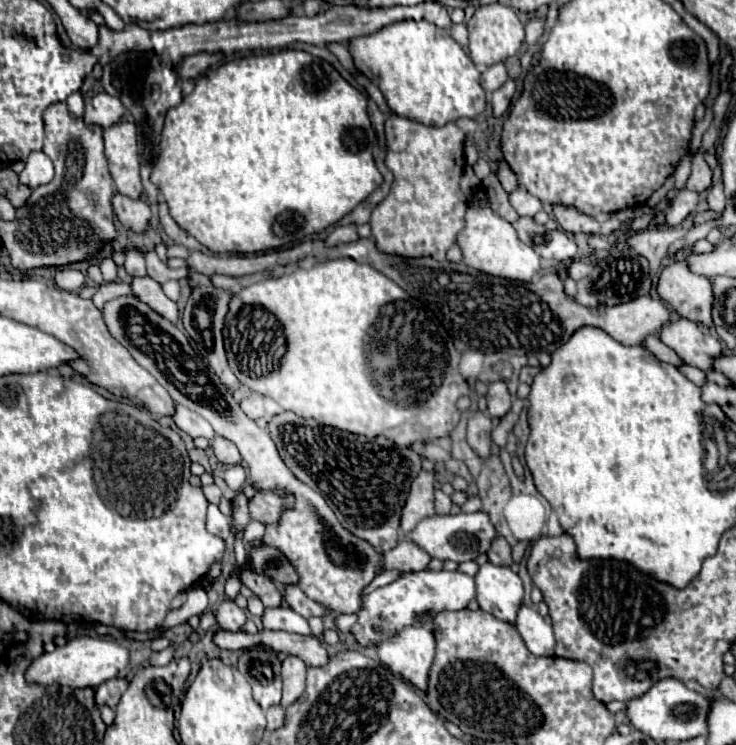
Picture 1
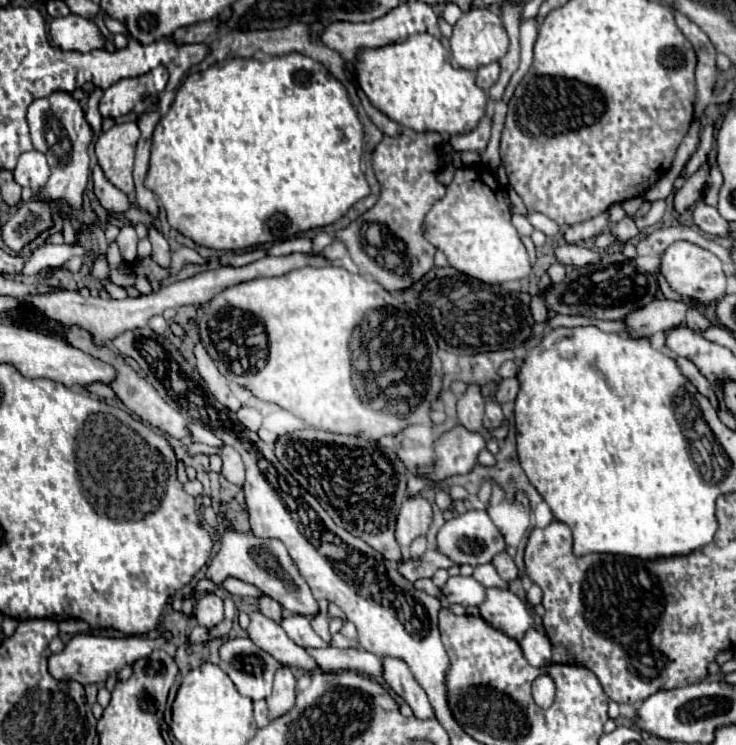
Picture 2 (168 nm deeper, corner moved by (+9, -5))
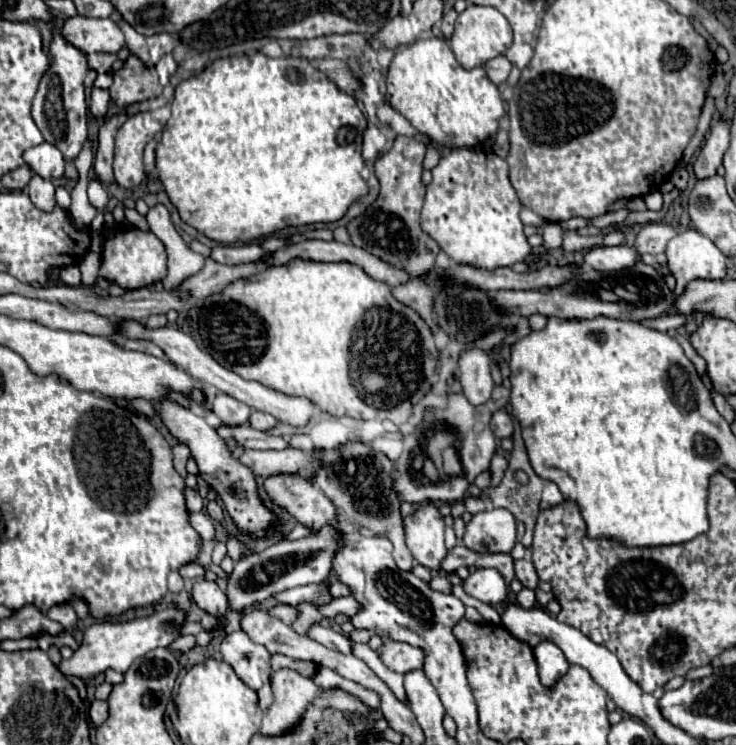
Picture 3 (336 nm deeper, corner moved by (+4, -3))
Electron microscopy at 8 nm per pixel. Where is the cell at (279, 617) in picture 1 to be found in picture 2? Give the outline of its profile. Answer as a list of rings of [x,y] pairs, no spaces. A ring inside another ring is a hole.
[[[286,613],[280,621],[282,629],[286,631],[286,635],[300,647],[326,647],[328,643],[322,641],[312,625],[310,625],[310,619],[308,617],[302,617],[302,615],[296,615],[296,613]]]

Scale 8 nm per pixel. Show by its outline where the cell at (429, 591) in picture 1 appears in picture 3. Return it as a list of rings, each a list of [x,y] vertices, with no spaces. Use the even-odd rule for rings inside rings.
[[[477,569],[465,579],[465,591],[489,605],[505,603],[509,597],[509,585],[497,569]]]

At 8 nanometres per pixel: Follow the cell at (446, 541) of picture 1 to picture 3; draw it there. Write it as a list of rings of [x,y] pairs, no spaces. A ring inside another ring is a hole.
[[[491,509],[473,515],[463,545],[479,553],[509,553],[515,545],[515,517],[507,509]]]

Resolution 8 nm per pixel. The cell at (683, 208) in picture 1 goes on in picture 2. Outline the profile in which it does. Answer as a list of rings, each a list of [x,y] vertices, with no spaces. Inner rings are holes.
[[[708,163],[702,165],[686,183],[682,189],[678,189],[674,193],[674,211],[676,213],[684,213],[690,205],[694,205],[706,187],[706,179],[708,179]]]

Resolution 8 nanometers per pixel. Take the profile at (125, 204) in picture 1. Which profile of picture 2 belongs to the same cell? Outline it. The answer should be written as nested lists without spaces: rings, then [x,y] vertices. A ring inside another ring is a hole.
[[[98,165],[92,169],[92,181],[94,181],[94,193],[96,193],[98,201],[100,201],[100,205],[110,215],[126,213],[130,209],[130,201],[128,201],[126,193],[122,193],[114,185],[110,185],[110,181],[106,181],[106,177],[104,177],[104,173],[102,173],[102,169]]]

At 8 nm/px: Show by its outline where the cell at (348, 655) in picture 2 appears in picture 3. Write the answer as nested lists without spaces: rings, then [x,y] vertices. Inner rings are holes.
[[[387,639],[379,651],[379,657],[391,671],[407,673],[413,669],[423,669],[425,649]]]

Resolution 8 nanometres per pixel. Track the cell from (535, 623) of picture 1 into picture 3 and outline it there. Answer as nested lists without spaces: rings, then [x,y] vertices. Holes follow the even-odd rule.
[[[541,641],[533,651],[539,665],[539,675],[545,685],[553,685],[555,679],[559,679],[559,675],[567,673],[569,661],[565,659],[563,651],[555,643]]]

